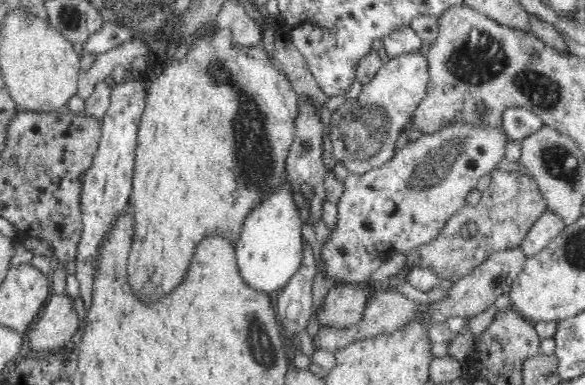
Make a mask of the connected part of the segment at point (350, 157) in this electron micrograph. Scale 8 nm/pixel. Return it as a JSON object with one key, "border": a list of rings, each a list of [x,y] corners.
{"border":[[[427,46],[389,59],[387,63],[382,64],[382,67],[368,83],[361,84],[361,92],[357,92],[357,96],[353,96],[353,100],[345,100],[339,110],[332,114],[329,126],[334,157],[341,158],[341,162],[349,172],[361,174],[377,168],[383,162],[393,158],[393,146],[395,146],[395,140],[397,140],[401,128],[404,128],[405,124],[409,122],[417,105],[427,94],[430,74],[426,52]]]}

